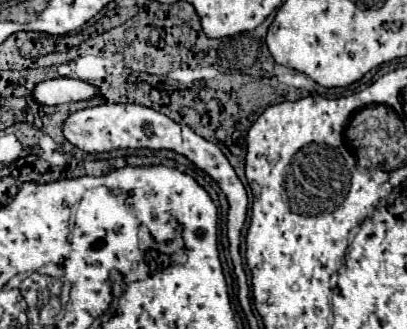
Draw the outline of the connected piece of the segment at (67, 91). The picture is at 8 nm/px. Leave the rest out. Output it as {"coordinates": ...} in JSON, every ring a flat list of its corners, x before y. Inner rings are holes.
{"coordinates":[[57,78,57,80,47,80,35,86,35,100,45,106,57,106,57,104,67,104,67,102,79,102,79,100,91,100,99,96,99,88,95,84,83,82,83,80,73,80,73,78]]}

